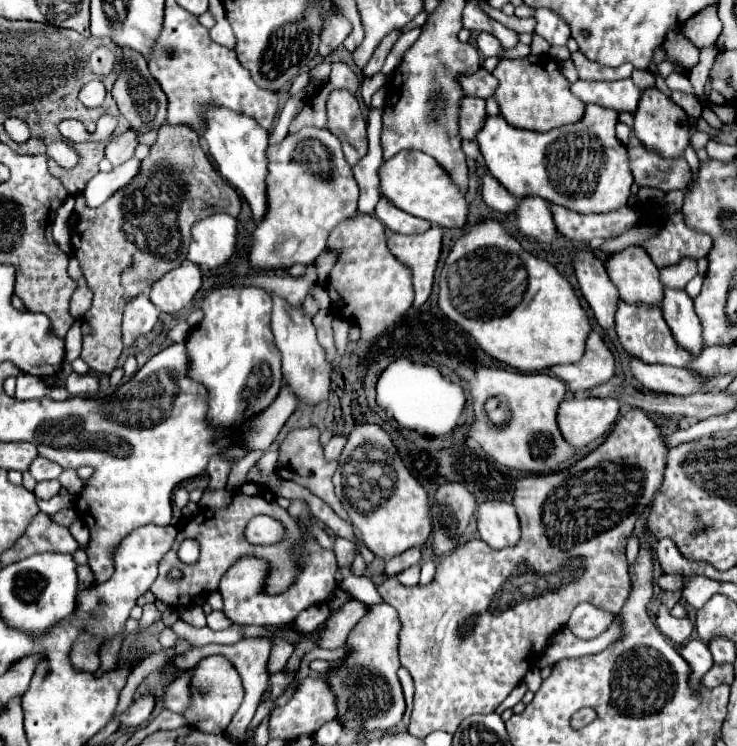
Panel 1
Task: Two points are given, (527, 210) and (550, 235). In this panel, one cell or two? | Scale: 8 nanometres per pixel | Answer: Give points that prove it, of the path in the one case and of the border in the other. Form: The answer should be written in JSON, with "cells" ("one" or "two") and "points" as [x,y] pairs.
{"cells":"one","points":[[540,219]]}

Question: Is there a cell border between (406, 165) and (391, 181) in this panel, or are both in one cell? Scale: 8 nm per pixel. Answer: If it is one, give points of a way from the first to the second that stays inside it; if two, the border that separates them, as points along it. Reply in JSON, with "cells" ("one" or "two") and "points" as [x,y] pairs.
{"cells":"one","points":[[398,172]]}

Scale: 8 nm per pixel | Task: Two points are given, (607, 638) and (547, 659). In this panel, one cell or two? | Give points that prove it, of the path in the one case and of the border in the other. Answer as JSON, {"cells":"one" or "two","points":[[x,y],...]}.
{"cells":"one","points":[[570,650]]}

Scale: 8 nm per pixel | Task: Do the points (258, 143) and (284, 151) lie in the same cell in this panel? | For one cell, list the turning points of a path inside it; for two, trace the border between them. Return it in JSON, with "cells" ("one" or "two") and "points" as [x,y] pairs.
{"cells":"two","points":[[256,222],[263,221],[269,209],[266,183],[266,179],[269,173],[269,159],[267,156],[269,144]]}

